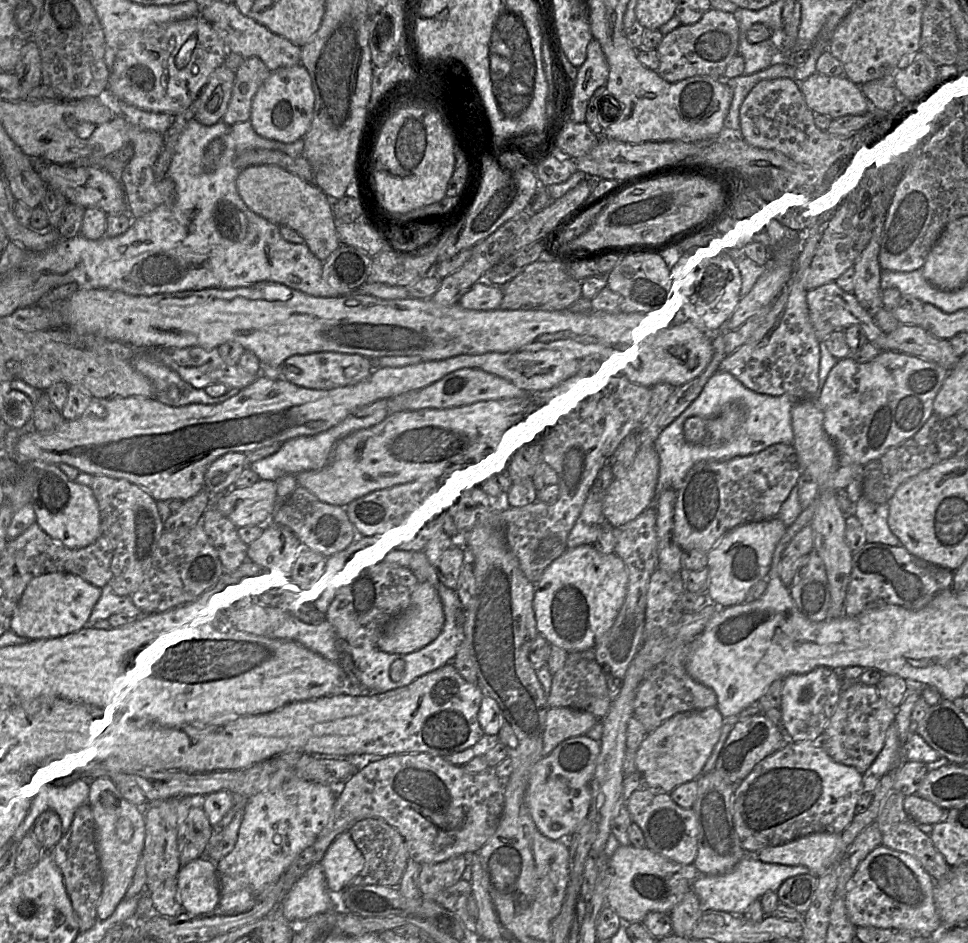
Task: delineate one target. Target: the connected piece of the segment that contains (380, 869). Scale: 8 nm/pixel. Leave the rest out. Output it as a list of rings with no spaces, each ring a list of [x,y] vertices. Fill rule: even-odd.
[[[366,818],[354,823],[348,832],[364,858],[363,869],[355,876],[349,885],[381,885],[397,887],[408,862],[408,852],[405,841],[400,833],[384,820]]]

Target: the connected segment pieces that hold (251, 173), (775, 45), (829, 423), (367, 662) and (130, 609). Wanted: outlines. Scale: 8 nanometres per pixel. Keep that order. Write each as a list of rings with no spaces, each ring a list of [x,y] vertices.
[[[253,165],[240,171],[236,185],[240,197],[253,212],[278,226],[287,226],[298,232],[309,250],[322,262],[340,245],[332,209],[333,202],[315,184],[305,182],[276,165]]]
[[[740,32],[739,54],[745,61],[744,75],[752,75],[770,67],[781,57],[781,36],[761,43],[750,43]]]
[[[882,350],[872,360],[862,363],[850,357],[836,360],[814,399],[823,412],[823,428],[836,448],[838,465],[864,466],[912,437],[934,413],[933,401],[948,372],[935,362],[895,350]]]
[[[442,583],[438,584],[437,593],[443,607],[443,625],[438,636],[422,648],[407,654],[397,654],[381,651],[378,647],[364,649],[349,645],[349,650],[353,652],[352,660],[357,670],[357,678],[369,694],[407,686],[416,678],[448,662],[453,663],[453,658],[464,640],[463,626],[458,623],[459,597],[455,590]]]
[[[110,585],[102,588],[101,597],[95,605],[86,628],[92,628],[92,625],[100,620],[108,620],[112,615],[125,613],[130,616],[141,616],[142,613],[135,606],[131,597],[119,596],[113,592]]]

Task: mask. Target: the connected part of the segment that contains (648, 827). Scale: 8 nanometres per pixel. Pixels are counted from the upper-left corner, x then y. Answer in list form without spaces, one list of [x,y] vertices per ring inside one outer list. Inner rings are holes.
[[[642,786],[626,801],[632,822],[642,830],[645,847],[651,851],[686,866],[694,862],[698,852],[698,822],[693,809],[678,806],[669,793]]]

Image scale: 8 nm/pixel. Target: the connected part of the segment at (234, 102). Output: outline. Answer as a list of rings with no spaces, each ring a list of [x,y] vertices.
[[[260,58],[244,59],[236,70],[233,94],[222,119],[227,125],[250,120],[252,100],[270,73]]]

